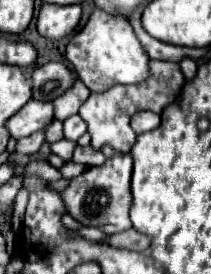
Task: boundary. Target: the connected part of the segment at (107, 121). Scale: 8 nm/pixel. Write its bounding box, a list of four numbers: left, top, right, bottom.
[80,60,184,152]

